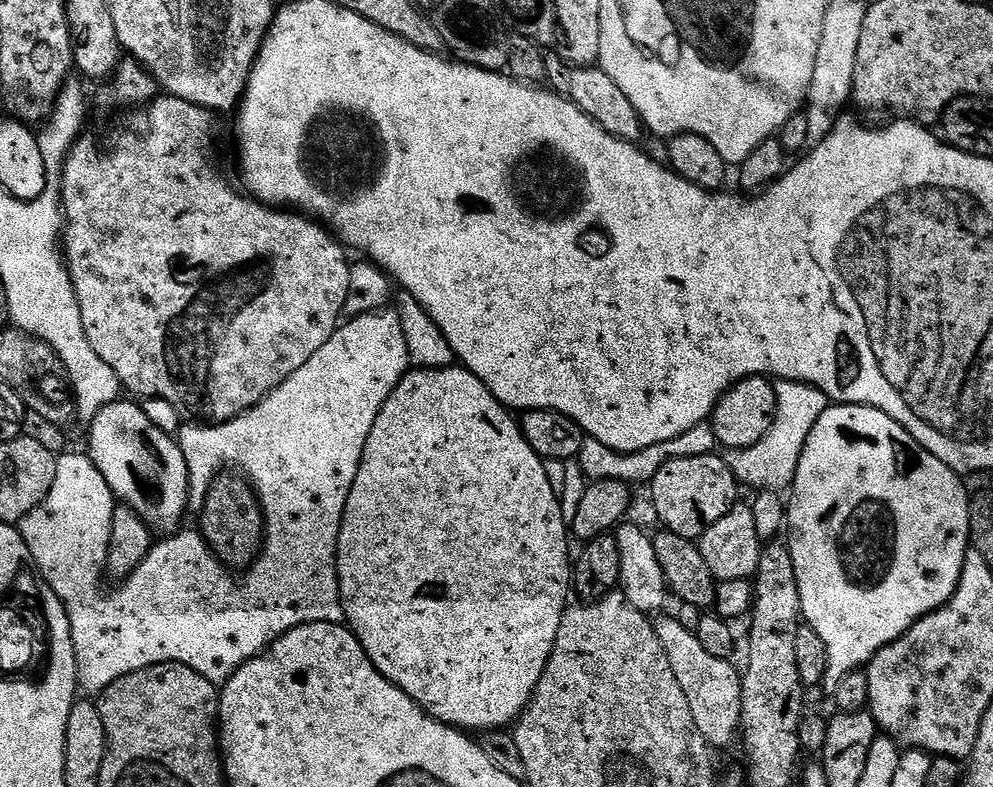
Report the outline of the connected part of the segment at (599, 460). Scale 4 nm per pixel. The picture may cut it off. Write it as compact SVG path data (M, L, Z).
M705 422L694 426L694 430L686 430L686 434L678 434L678 438L670 438L670 442L658 442L654 446L646 446L641 452L619 452L610 450L610 446L602 446L602 442L591 438L585 438L582 442L582 450L578 450L575 463L580 464L580 472L585 476L585 481L617 480L629 486L636 484L651 485L654 474L666 466L674 458L702 458L713 455L718 445L716 435L711 423Z

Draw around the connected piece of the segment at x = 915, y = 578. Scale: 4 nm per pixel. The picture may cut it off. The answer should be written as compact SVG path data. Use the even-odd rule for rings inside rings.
M837 404L829 406L806 438L801 461L798 462L797 476L790 487L790 499L786 504L786 528L792 531L786 536L790 554L794 558L794 574L798 578L798 594L802 602L800 615L803 623L812 628L826 642L828 669L823 687L829 693L838 690L839 683L852 672L859 672L890 642L902 638L910 626L914 626L923 616L937 612L954 594L960 581L964 559L970 547L968 535L968 505L970 492L964 489L961 477L946 462L938 462L930 450L926 450L905 428L898 426L890 414L877 408L867 408L865 404Z

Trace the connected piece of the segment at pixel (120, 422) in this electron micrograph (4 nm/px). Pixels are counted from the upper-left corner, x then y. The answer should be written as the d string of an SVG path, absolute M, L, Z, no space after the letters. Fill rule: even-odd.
M127 399L115 400L92 420L87 429L90 452L117 501L134 509L153 533L171 534L181 527L180 519L189 511L186 460L182 455L175 460L156 460L174 452L173 441L150 422L139 403Z

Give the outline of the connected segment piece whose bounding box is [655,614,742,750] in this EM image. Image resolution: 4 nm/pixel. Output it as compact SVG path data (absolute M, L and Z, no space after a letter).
M661 615L655 621L655 626L658 642L662 642L662 650L666 650L666 658L670 658L674 678L678 678L678 686L682 686L682 694L686 694L686 702L690 702L694 723L698 726L698 730L702 730L702 738L706 738L706 742L713 749L719 750L726 747L735 736L737 739L741 731L741 673L738 668L736 672L732 660L719 660L714 658L714 654L709 654L703 648L702 642L698 642L696 634L686 630L676 620L675 615Z

